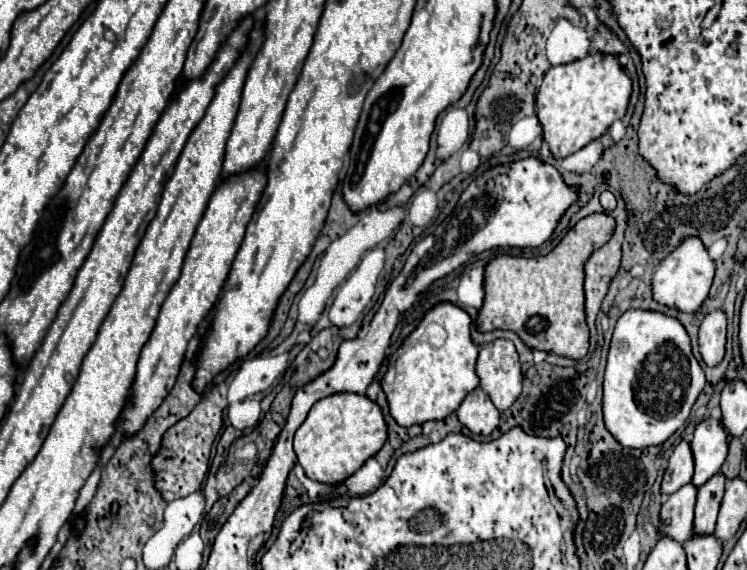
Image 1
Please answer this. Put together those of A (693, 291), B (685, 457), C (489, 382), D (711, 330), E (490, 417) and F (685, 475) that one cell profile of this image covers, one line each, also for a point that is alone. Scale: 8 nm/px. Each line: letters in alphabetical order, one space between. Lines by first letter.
A
B F
C
D
E

